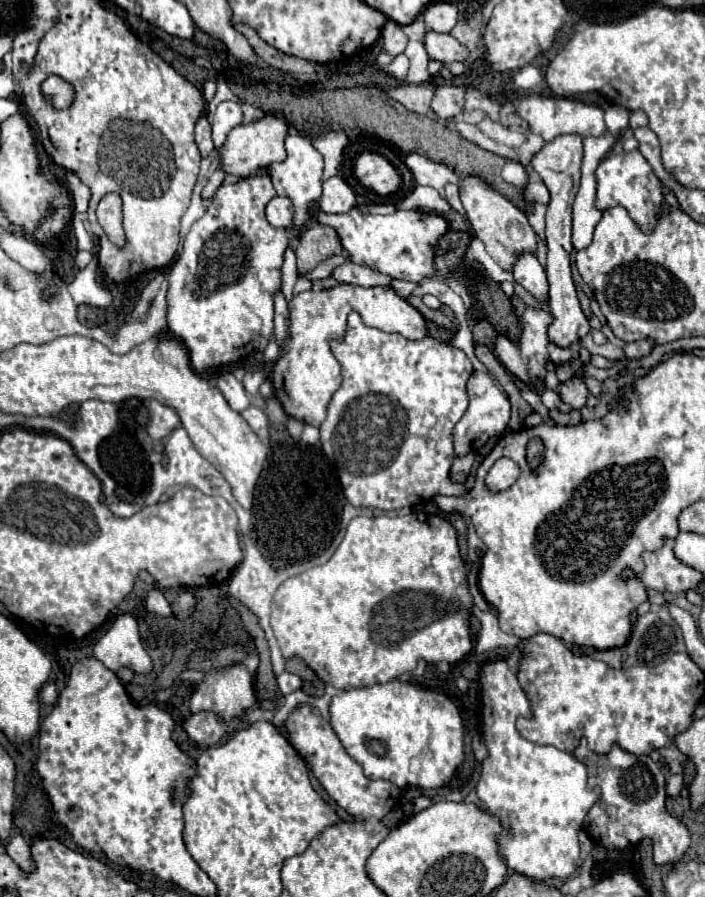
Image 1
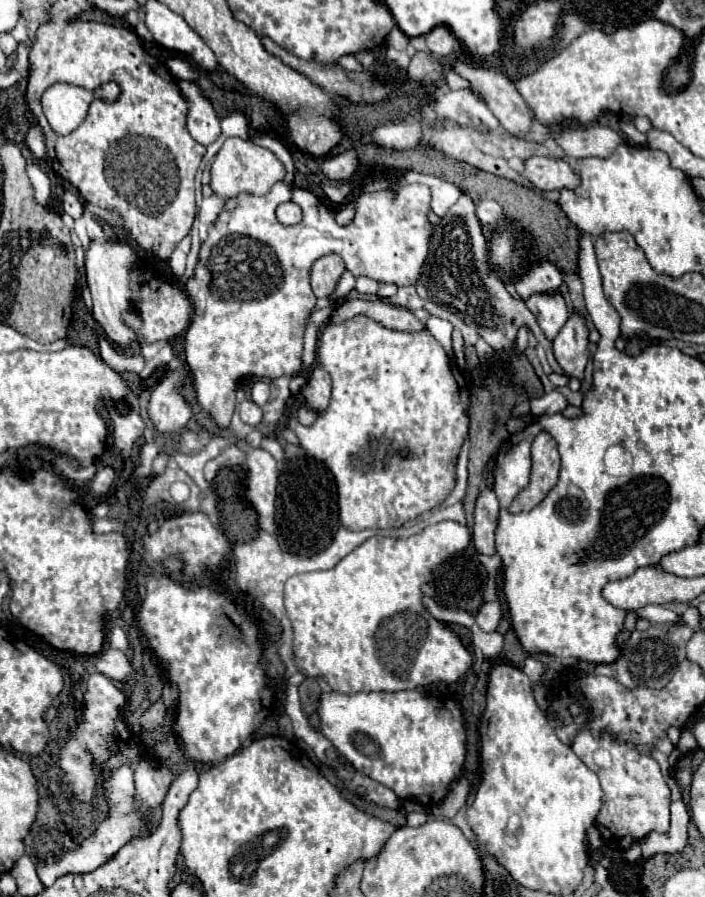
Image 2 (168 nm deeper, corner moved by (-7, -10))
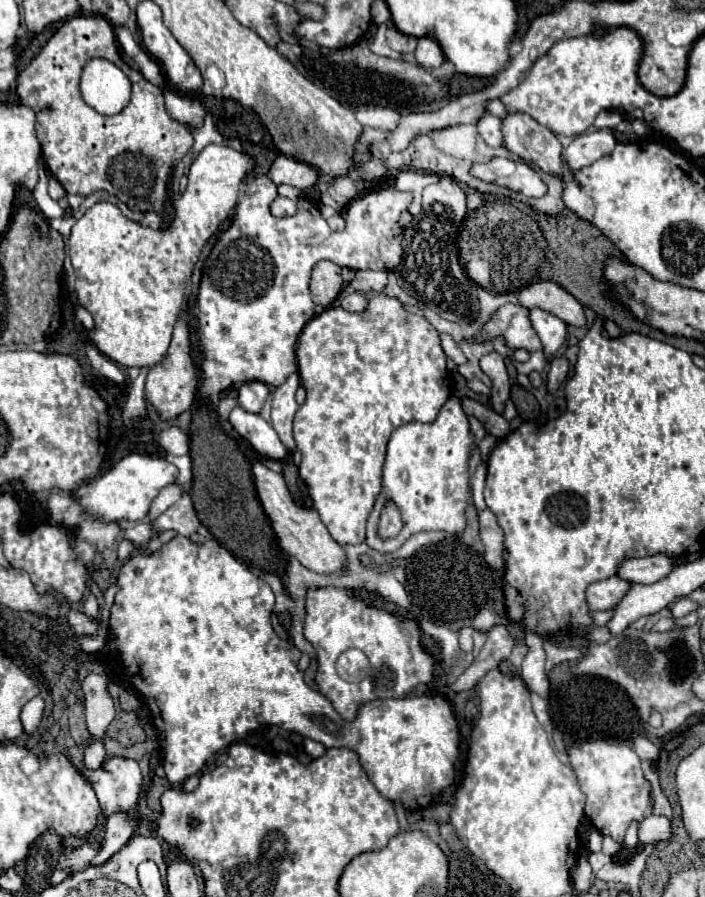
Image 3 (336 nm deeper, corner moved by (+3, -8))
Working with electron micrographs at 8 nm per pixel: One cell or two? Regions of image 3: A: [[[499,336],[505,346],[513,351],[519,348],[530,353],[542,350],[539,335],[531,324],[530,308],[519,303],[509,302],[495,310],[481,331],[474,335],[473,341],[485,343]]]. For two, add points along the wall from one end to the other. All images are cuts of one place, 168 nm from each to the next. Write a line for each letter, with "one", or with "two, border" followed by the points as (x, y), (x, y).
A: one

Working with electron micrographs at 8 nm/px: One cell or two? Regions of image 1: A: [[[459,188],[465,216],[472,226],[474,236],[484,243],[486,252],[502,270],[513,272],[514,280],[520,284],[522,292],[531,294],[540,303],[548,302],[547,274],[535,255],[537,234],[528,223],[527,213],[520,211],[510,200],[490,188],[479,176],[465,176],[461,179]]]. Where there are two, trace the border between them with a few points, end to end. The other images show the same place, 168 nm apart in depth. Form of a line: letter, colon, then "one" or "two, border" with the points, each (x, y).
A: two, border (534, 255), (524, 252), (513, 263), (513, 271)

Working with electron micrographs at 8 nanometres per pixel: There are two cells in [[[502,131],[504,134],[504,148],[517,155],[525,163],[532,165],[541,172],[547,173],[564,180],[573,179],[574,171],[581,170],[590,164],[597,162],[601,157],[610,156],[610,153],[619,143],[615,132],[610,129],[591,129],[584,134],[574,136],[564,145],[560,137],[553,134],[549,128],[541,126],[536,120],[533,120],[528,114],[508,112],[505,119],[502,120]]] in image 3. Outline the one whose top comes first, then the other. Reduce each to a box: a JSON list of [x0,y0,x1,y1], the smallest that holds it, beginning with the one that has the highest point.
[[502,112,574,180],[563,129,619,171]]

